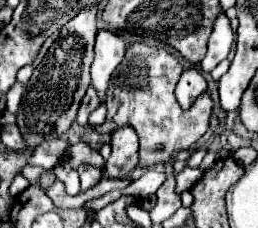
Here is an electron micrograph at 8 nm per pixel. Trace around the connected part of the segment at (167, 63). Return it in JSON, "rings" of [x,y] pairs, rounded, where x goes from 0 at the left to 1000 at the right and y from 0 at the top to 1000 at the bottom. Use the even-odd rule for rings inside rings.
{"rings":[[[547,184],[492,202],[492,237],[438,316],[422,395],[415,395],[415,526],[391,553],[368,553],[384,588],[430,588],[446,561],[516,553],[539,596],[535,728],[578,737],[624,711],[663,711],[702,658],[725,658],[764,623],[810,561],[810,518],[826,482],[826,439],[810,404],[779,412],[756,456],[717,491],[686,430],[678,377],[709,325],[709,281],[632,211],[585,211]],[[562,307],[578,360],[562,377]]]}

